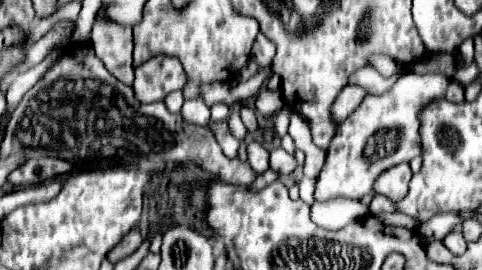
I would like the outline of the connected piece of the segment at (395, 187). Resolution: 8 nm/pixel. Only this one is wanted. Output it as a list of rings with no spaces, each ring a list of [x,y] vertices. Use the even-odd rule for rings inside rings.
[[[406,162],[398,164],[378,176],[378,180],[374,182],[374,192],[384,194],[388,200],[402,200],[402,196],[406,196],[410,178],[412,178],[410,166]]]

